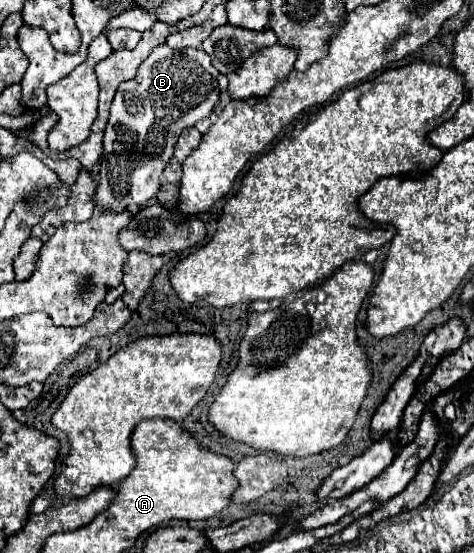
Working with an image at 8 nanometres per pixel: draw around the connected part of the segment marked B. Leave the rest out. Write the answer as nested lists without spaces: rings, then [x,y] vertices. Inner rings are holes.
[[[163,44],[149,54],[133,80],[119,86],[103,140],[103,150],[109,158],[101,158],[93,196],[101,214],[137,210],[159,192],[161,174],[173,156],[179,134],[211,116],[219,102],[217,76],[219,72],[203,50],[173,50]],[[155,124],[159,124],[159,132],[153,130]]]

